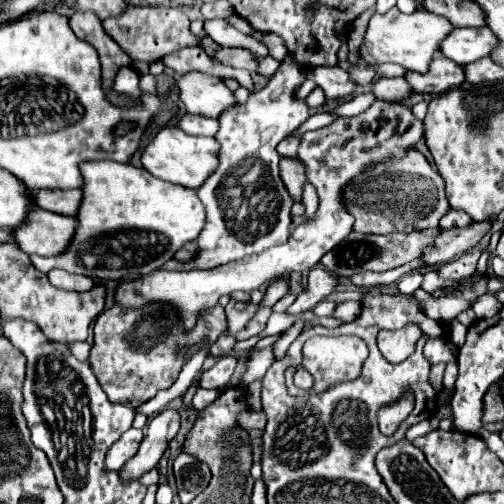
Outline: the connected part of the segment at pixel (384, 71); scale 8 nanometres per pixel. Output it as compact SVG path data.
M376 64L376 74L382 74L382 76L404 76L406 70L398 64Z

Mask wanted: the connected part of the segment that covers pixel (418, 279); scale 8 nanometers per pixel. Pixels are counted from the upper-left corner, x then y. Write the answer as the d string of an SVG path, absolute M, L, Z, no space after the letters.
M410 272L410 274L406 274L406 276L398 282L398 290L400 290L402 294L410 296L410 294L414 294L414 290L420 288L422 280L424 280L424 276L422 276L420 272Z

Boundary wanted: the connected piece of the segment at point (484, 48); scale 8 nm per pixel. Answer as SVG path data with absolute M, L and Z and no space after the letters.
M454 28L440 44L440 54L454 60L456 64L470 64L472 60L480 60L490 56L490 48L494 48L494 36L490 28Z

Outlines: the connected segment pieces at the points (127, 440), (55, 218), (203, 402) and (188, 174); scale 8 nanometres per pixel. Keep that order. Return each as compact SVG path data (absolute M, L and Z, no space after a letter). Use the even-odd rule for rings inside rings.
M130 428L128 432L124 432L122 438L118 442L114 442L112 448L108 450L106 460L104 460L104 468L106 470L120 470L122 464L134 456L134 452L138 450L142 438L144 438L142 430Z
M42 208L30 210L24 224L12 228L14 242L26 254L56 256L74 232L74 218L60 216Z
M198 388L192 404L194 404L196 410L204 410L216 398L218 398L218 390L202 390L202 388Z
M166 126L146 144L140 160L142 160L142 166L152 176L162 178L162 180L172 182L172 184L180 184L184 188L198 190L202 186L202 182L206 180L206 176L210 176L210 172L218 164L216 152L218 152L218 142L214 138L190 136L176 126Z

